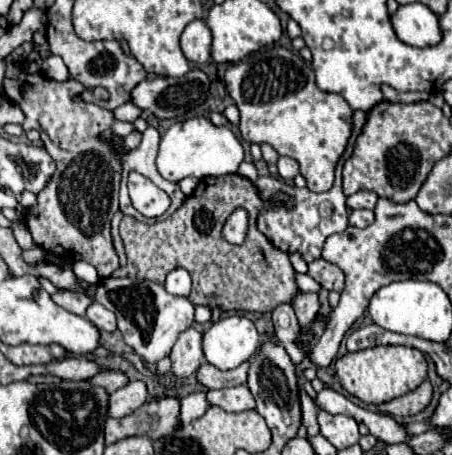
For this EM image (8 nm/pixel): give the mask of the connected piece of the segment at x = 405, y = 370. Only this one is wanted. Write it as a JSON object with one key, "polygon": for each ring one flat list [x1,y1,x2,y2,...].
{"polygon":[[373,346,367,350,347,352,335,362,335,374,341,386,363,400,365,404,383,404,393,398,399,398,411,390,415,390,427,378,427,362,425,356,415,348,405,346]]}

